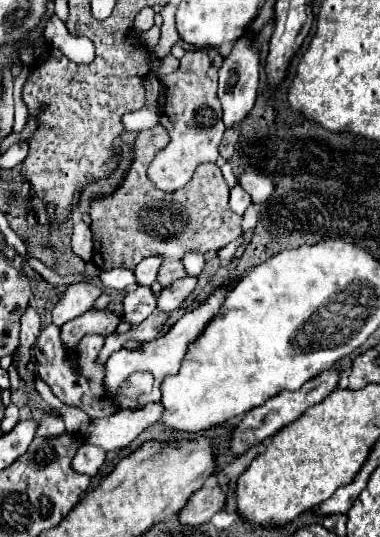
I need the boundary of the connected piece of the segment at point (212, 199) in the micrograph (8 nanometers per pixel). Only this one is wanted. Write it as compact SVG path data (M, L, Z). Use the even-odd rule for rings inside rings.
M162 124L140 130L132 138L134 160L122 180L122 184L108 196L98 196L90 202L92 234L94 234L94 264L100 270L112 268L136 268L136 264L148 256L162 256L180 260L184 252L216 252L234 242L240 234L242 216L234 214L228 206L230 188L222 178L216 164L202 164L196 168L192 180L176 190L162 192L152 186L142 172L152 162L152 156L165 148L170 136Z

